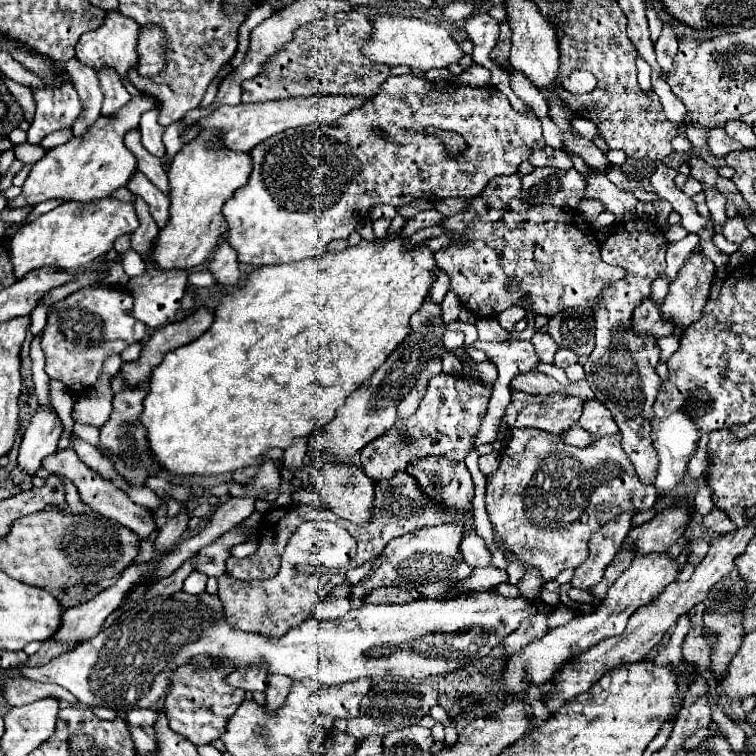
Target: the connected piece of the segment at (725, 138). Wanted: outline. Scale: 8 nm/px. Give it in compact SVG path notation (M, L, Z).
M709 129L707 131L707 147L715 157L723 157L723 153L729 153L733 149L743 149L743 145L739 145L737 141L729 139L729 135L725 133L725 129Z

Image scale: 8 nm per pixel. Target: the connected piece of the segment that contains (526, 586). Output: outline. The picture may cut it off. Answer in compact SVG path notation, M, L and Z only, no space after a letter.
M529 567L529 569L525 569L525 575L517 587L521 591L521 597L527 597L527 601L539 601L541 585L543 585L543 577L539 577L537 569Z

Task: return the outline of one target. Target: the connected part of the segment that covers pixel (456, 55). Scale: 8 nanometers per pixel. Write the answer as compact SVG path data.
M377 13L371 21L373 33L369 41L363 45L363 55L371 61L395 67L395 65L407 65L411 69L441 69L451 63L459 63L463 57L463 51L459 49L457 41L449 35L449 31L437 23L415 19L415 17L401 17L401 15L389 15L389 13Z

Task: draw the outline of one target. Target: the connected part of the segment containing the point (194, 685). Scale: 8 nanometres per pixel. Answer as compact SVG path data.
M205 661L207 671L197 671L191 665L181 667L171 675L171 689L169 695L165 697L165 709L163 713L169 719L169 727L193 741L195 745L205 745L211 743L213 739L219 739L223 733L227 719L235 713L235 709L241 705L245 691L235 689L225 683L225 671L215 663L215 661Z

